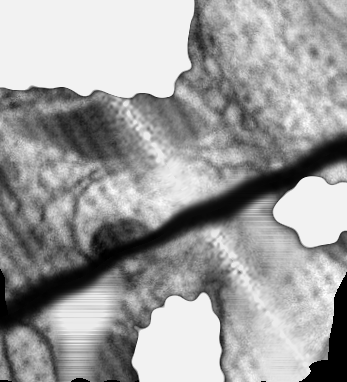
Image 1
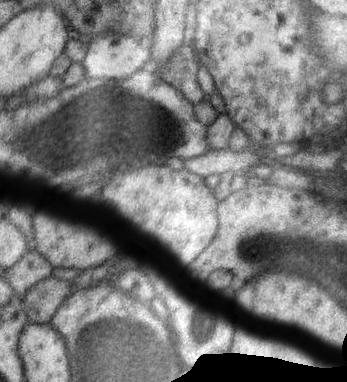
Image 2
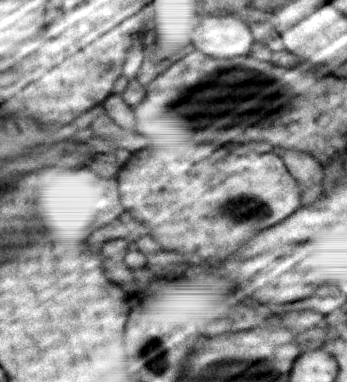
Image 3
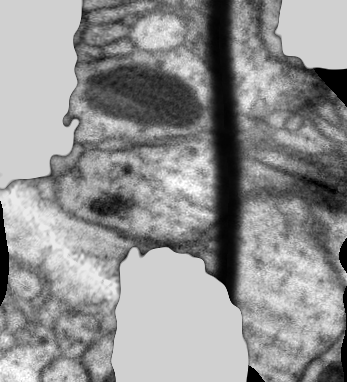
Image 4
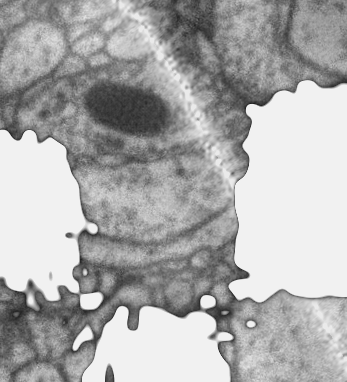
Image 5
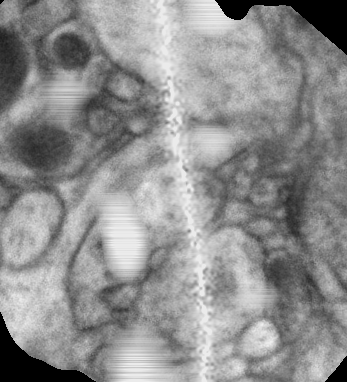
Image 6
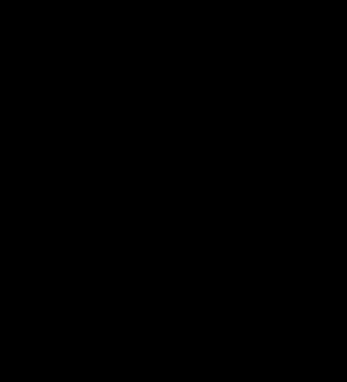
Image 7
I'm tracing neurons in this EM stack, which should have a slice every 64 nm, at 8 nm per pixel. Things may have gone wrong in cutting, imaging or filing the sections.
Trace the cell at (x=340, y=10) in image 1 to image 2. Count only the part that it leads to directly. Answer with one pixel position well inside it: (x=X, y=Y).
(x=327, y=0)

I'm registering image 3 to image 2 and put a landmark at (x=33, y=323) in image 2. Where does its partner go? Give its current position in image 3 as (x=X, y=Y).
(x=323, y=346)

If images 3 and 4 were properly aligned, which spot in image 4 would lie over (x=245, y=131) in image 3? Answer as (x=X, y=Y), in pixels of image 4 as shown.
(x=120, y=126)

